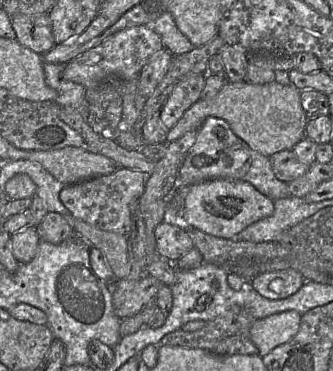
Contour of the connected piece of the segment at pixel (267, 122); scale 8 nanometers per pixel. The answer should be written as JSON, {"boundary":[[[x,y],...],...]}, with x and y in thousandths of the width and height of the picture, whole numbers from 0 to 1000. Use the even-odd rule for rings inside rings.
{"boundary":[[[829,218],[799,226],[754,226],[745,221],[679,224],[670,237],[631,270],[601,267],[580,280],[535,329],[502,356],[502,383],[517,383],[568,353],[595,350],[631,313],[676,323],[703,361],[730,377],[757,404],[814,423],[820,415],[877,404],[880,396],[919,369],[922,318],[904,286],[904,245],[883,229],[847,229]]]}

